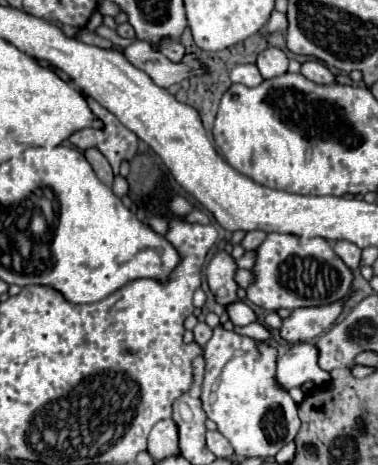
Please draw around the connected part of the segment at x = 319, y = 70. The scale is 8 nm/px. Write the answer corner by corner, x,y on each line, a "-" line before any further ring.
308,60
302,64
302,70
300,70
308,80
316,82
316,84
332,84
334,82
334,74
318,60

